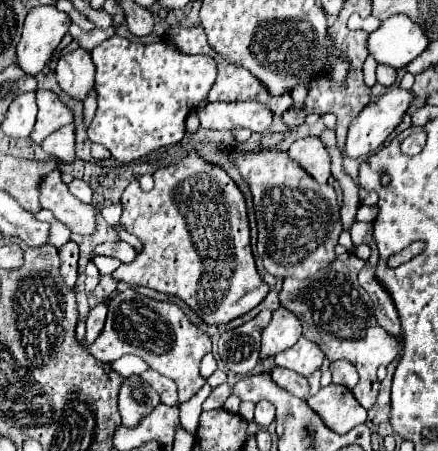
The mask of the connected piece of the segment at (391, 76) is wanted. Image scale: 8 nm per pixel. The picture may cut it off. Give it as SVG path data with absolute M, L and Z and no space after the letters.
M377 65L377 83L385 85L385 87L391 87L397 79L397 71L387 67L387 65Z

